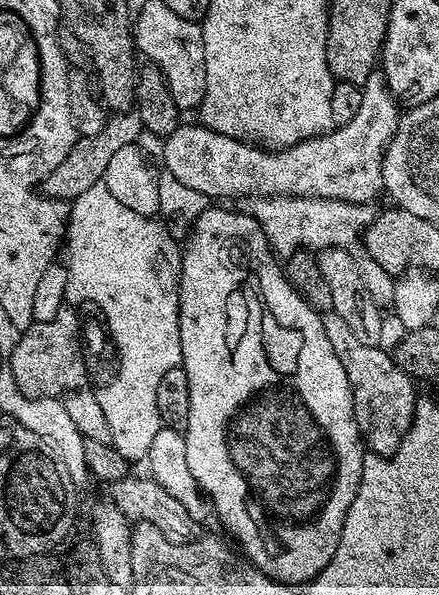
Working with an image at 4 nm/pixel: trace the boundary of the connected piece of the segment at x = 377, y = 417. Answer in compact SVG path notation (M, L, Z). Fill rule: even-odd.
M332 311L322 314L322 318L325 336L329 338L329 343L333 343L333 351L337 351L337 359L341 359L345 375L349 375L353 411L366 448L379 457L391 457L415 418L416 382L401 371L401 367L397 367L394 356L388 350L361 343L361 339L349 331L349 323L345 323L341 315Z

